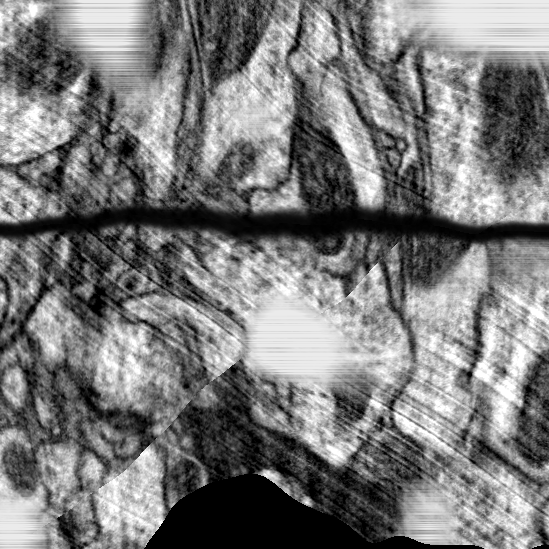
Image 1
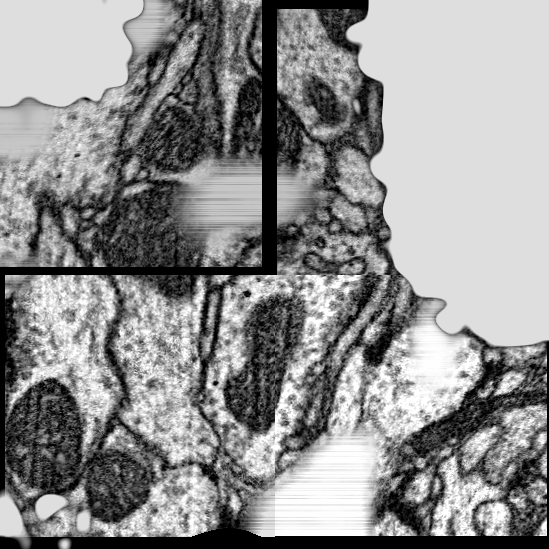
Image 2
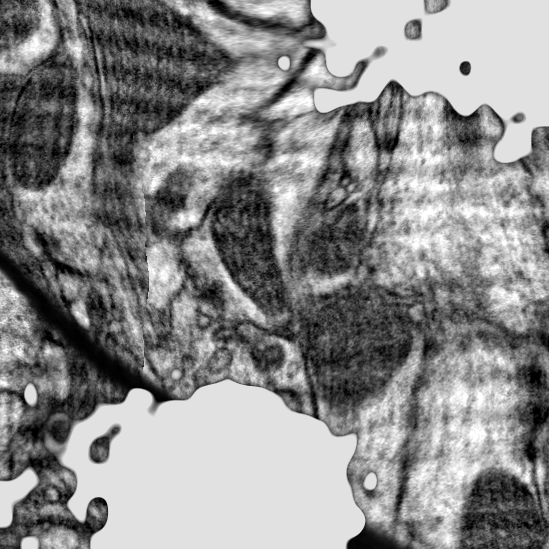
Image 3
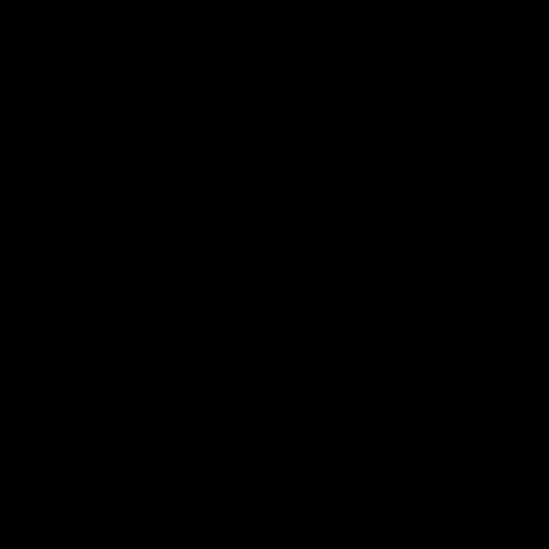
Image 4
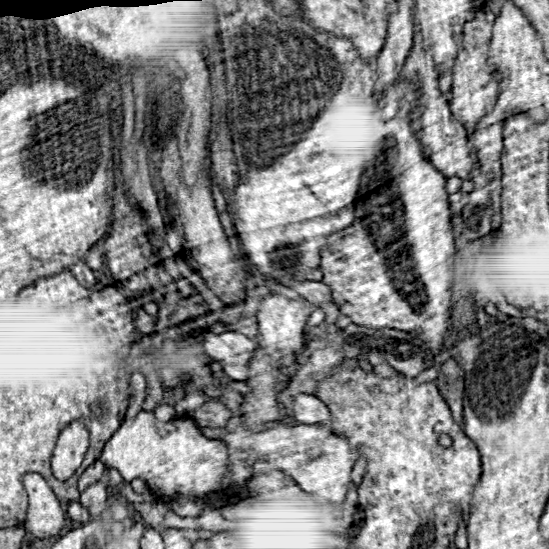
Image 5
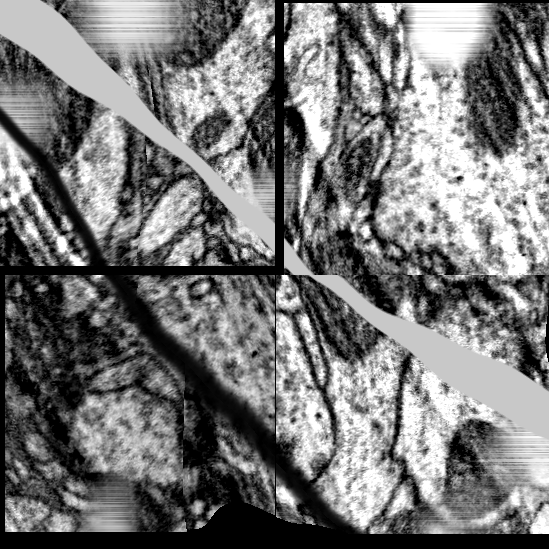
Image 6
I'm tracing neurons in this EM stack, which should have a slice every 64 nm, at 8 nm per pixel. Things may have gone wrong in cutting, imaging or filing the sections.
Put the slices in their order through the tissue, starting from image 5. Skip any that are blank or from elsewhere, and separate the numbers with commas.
5, 1, 6, 3, 2

